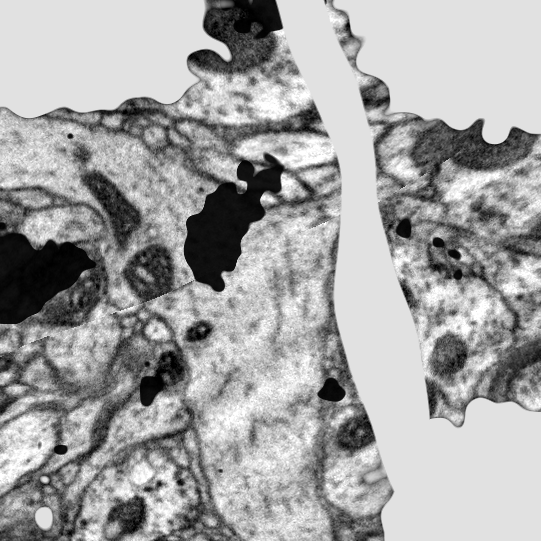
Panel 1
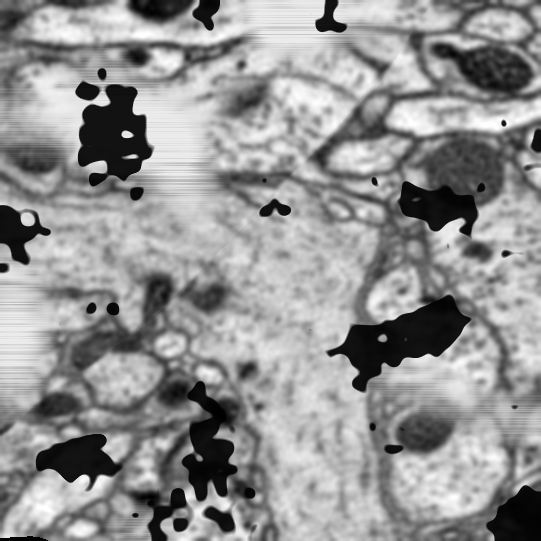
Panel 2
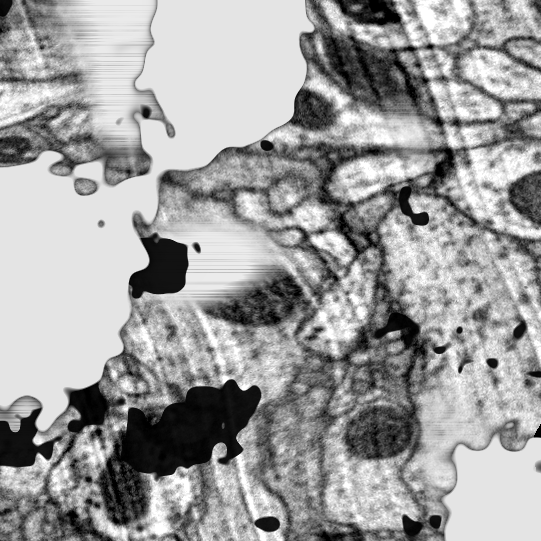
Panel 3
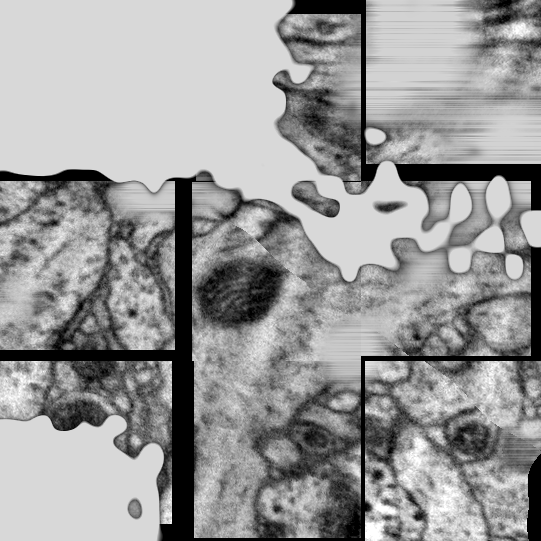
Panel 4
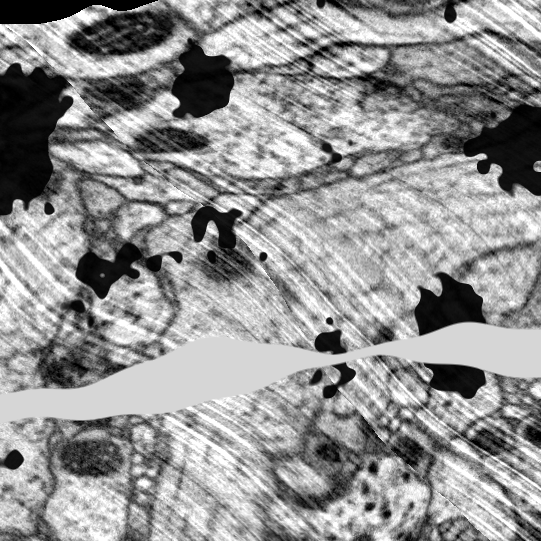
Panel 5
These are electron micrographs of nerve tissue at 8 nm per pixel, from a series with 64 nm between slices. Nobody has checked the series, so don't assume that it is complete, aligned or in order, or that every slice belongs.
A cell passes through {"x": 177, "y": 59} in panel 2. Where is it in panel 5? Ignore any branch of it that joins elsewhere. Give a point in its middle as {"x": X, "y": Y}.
{"x": 345, "y": 62}

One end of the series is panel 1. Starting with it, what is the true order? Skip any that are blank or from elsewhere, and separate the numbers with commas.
1, 2, 5, 4, 3

